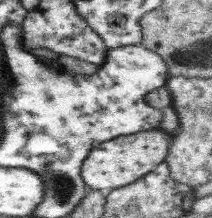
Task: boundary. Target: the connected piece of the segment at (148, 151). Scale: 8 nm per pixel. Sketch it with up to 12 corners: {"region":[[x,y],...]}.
{"region":[[144,130],[102,142],[81,168],[109,192],[152,172],[172,135]]}

